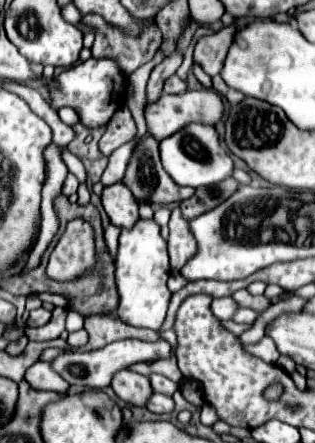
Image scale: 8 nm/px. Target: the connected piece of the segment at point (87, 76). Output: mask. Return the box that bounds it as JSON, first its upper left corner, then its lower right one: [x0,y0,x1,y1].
[48,57,126,127]

